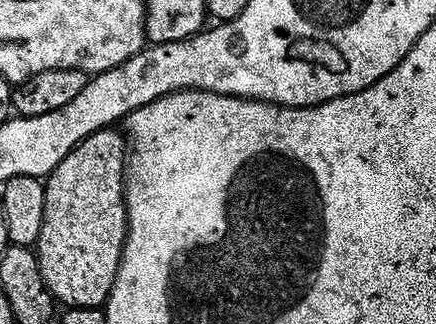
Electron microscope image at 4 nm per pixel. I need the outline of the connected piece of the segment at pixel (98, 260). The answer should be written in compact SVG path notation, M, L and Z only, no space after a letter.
M109 128L92 135L76 147L44 182L44 224L36 243L36 257L46 289L66 308L105 307L118 275L118 266L122 263L122 247L126 245L124 227L128 222L126 194L122 190L122 161L126 154L114 132Z

